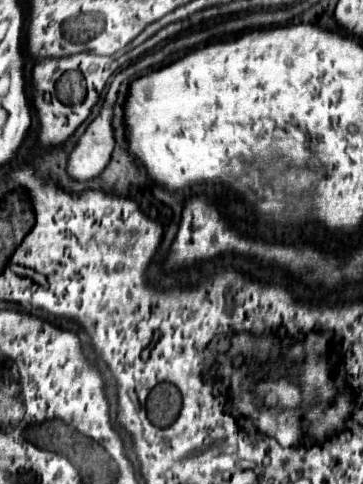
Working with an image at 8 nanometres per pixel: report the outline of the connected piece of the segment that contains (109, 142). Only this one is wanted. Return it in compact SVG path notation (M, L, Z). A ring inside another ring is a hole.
M122 73L114 79L108 97L102 103L100 115L86 127L76 147L68 155L66 171L76 181L90 181L98 177L110 161L114 149L114 133L112 133L112 103L116 101L118 87L122 83Z

